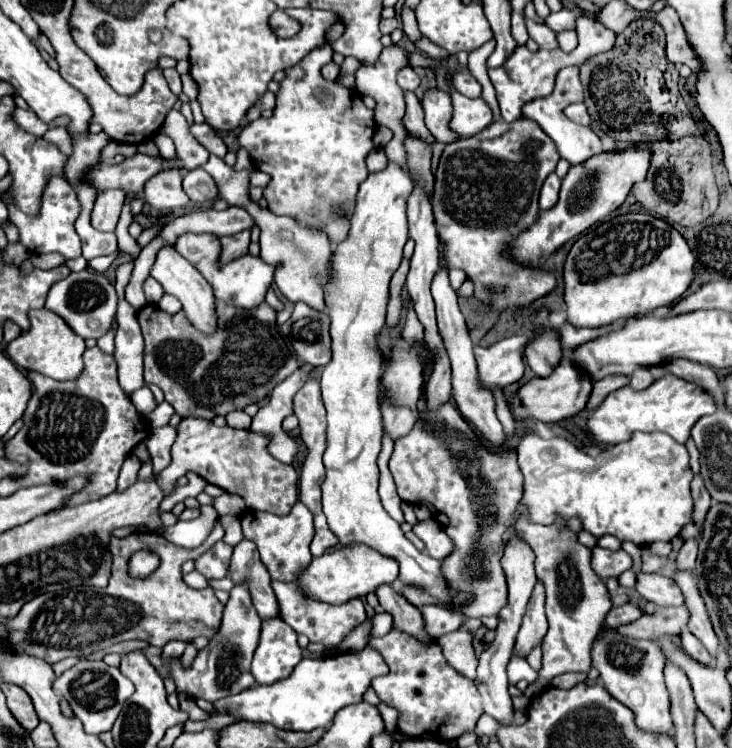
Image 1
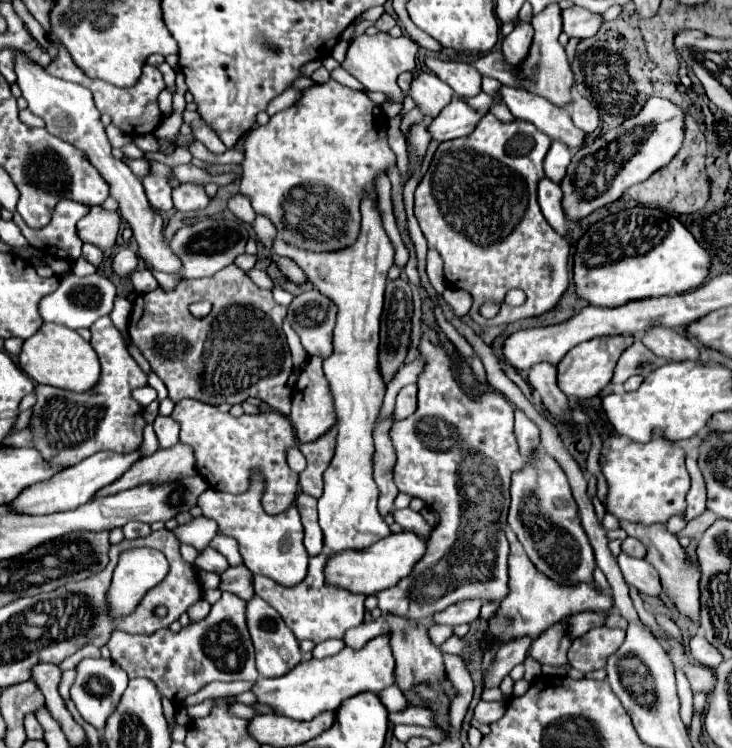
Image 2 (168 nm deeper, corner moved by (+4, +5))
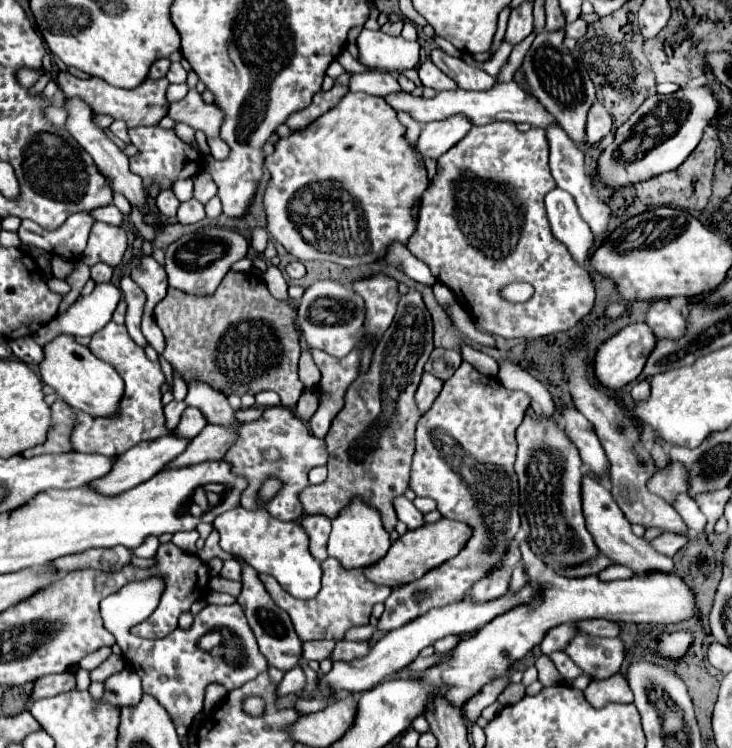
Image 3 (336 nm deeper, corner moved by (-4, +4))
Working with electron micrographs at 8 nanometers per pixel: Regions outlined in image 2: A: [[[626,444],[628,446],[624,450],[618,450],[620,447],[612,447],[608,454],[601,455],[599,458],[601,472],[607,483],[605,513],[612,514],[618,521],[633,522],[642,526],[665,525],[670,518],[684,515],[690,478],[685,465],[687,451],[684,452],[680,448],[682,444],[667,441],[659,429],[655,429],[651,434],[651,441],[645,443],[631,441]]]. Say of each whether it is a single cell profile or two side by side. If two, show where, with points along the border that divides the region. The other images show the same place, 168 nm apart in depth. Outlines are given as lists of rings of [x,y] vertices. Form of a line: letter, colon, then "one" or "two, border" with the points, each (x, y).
A: one

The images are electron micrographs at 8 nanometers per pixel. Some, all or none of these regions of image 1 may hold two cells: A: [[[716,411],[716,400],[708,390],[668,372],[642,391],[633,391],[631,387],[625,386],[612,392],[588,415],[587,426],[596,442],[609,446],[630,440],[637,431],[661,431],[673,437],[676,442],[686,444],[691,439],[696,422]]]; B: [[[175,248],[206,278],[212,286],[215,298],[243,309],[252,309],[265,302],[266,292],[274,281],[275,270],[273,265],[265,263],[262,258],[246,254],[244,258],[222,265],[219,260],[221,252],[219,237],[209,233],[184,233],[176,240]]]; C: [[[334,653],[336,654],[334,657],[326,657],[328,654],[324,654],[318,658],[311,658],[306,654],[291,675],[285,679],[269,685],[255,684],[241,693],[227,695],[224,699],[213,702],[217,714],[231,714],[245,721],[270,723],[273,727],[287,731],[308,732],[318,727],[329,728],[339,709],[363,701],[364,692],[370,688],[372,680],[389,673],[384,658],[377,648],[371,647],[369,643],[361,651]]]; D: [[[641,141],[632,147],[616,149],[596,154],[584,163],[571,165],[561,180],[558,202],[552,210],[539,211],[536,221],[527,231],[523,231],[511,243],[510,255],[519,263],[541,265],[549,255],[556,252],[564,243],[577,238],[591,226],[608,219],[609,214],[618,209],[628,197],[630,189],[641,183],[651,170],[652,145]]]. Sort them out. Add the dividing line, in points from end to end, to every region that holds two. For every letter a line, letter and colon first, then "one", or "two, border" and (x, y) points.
A: one
B: one
C: one
D: one

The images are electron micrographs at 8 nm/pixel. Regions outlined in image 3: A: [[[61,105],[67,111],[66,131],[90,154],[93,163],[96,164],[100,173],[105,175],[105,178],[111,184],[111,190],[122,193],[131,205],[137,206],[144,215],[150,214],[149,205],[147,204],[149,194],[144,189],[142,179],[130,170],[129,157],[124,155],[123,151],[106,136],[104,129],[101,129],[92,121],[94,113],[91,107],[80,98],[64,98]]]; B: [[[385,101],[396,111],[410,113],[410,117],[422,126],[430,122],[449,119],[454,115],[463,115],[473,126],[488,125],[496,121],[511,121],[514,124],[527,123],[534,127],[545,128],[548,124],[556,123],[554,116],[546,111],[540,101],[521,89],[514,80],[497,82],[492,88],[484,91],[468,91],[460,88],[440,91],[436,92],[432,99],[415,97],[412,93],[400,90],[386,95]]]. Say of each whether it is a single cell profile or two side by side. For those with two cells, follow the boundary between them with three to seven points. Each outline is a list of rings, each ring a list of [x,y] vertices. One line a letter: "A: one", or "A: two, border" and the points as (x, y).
A: one
B: one

